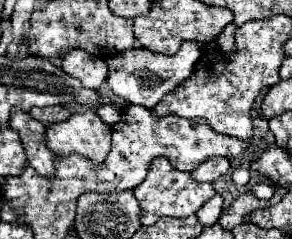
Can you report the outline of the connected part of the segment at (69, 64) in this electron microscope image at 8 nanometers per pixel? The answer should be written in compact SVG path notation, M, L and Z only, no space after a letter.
M70 50L62 60L62 70L70 76L76 76L84 88L98 90L108 76L106 62L84 50Z

